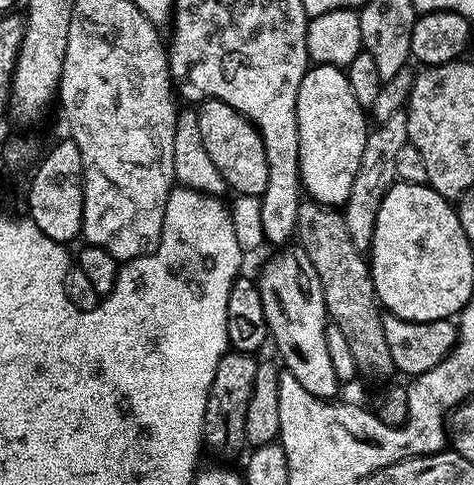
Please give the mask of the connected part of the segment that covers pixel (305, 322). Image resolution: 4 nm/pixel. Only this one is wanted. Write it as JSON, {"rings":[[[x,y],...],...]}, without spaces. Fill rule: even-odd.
{"rings":[[[300,248],[289,249],[278,249],[274,253],[277,255],[262,268],[261,278],[256,279],[263,296],[263,316],[267,316],[269,337],[272,345],[277,345],[276,357],[280,365],[290,370],[295,380],[299,380],[299,384],[311,392],[311,396],[333,400],[338,397],[339,383],[327,352],[323,288],[311,260],[307,260]]]}

